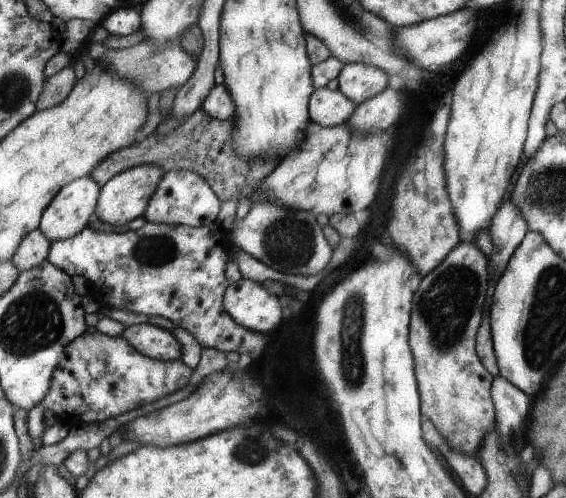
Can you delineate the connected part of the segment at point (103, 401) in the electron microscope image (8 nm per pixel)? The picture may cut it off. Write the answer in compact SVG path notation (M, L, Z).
M97 332L93 334L81 334L74 341L67 344L58 358L58 365L53 373L53 384L49 393L38 403L27 411L26 428L35 448L40 445L41 417L45 410L51 410L57 420L62 417L74 415L78 424L103 422L114 418L125 412L139 408L141 405L150 404L169 394L185 387L189 382L192 371L179 361L162 362L158 359L149 359L145 355L135 351L125 339L120 337L109 337Z

